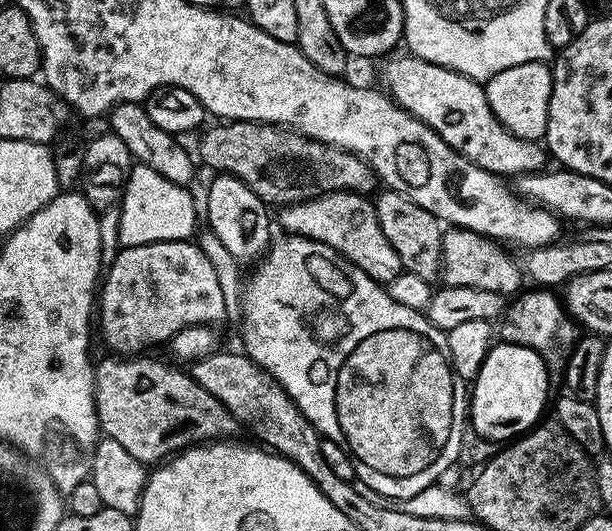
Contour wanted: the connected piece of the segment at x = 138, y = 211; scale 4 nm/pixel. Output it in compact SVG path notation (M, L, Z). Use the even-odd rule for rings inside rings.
M134 164L123 186L119 203L120 246L127 248L149 242L190 240L196 232L197 211L189 192L188 188L165 179L151 167Z

